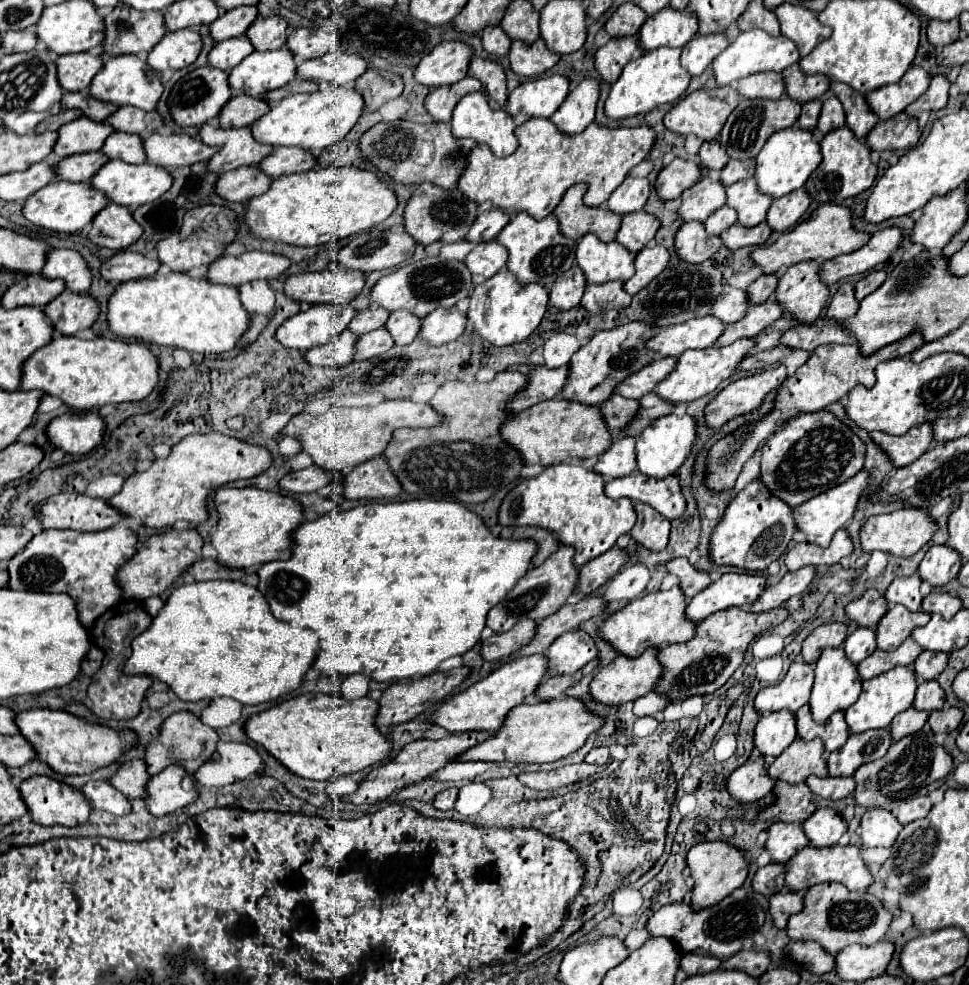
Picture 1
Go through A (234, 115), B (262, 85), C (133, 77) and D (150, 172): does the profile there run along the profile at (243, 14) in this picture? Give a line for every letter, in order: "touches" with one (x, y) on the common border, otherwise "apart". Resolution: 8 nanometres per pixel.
A: apart
B: apart
C: apart
D: apart

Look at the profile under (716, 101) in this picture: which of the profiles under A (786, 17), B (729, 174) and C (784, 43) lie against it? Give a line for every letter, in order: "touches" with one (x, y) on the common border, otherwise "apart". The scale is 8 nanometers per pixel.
A: apart
B: apart
C: touches (725, 85)

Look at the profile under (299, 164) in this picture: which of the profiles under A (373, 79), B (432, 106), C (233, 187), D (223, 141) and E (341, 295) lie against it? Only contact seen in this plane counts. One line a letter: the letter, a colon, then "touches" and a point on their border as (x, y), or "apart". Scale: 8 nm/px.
A: apart
B: apart
C: touches (264, 172)
D: touches (265, 157)
E: apart

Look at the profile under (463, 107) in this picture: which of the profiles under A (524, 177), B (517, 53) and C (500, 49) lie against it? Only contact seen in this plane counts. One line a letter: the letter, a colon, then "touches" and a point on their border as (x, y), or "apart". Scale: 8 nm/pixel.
A: touches (507, 155)
B: apart
C: apart

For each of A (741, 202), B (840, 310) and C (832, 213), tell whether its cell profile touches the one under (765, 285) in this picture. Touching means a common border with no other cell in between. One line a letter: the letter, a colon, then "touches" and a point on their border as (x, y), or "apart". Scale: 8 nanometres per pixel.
A: apart
B: apart
C: touches (771, 273)

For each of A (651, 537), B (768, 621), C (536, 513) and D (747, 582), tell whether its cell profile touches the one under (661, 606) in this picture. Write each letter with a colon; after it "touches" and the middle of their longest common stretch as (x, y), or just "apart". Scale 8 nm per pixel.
A: apart
B: touches (688, 640)
C: apart
D: touches (687, 615)

